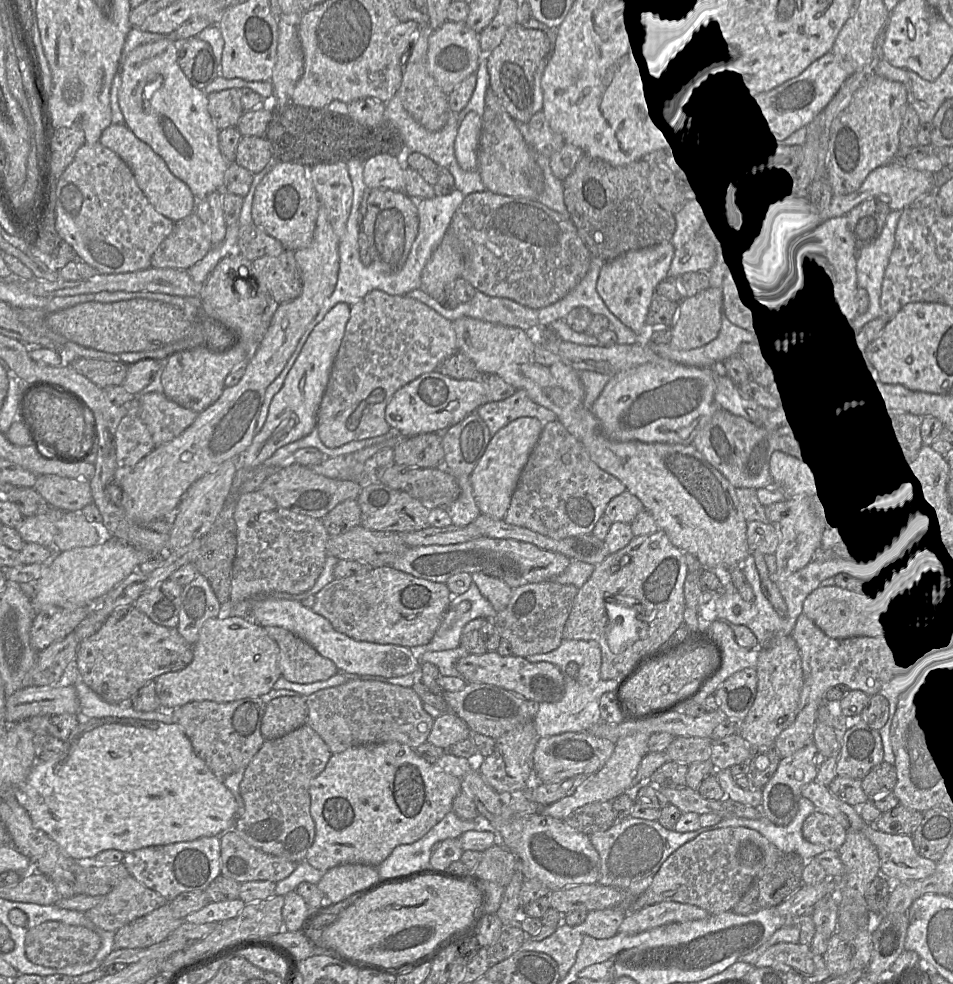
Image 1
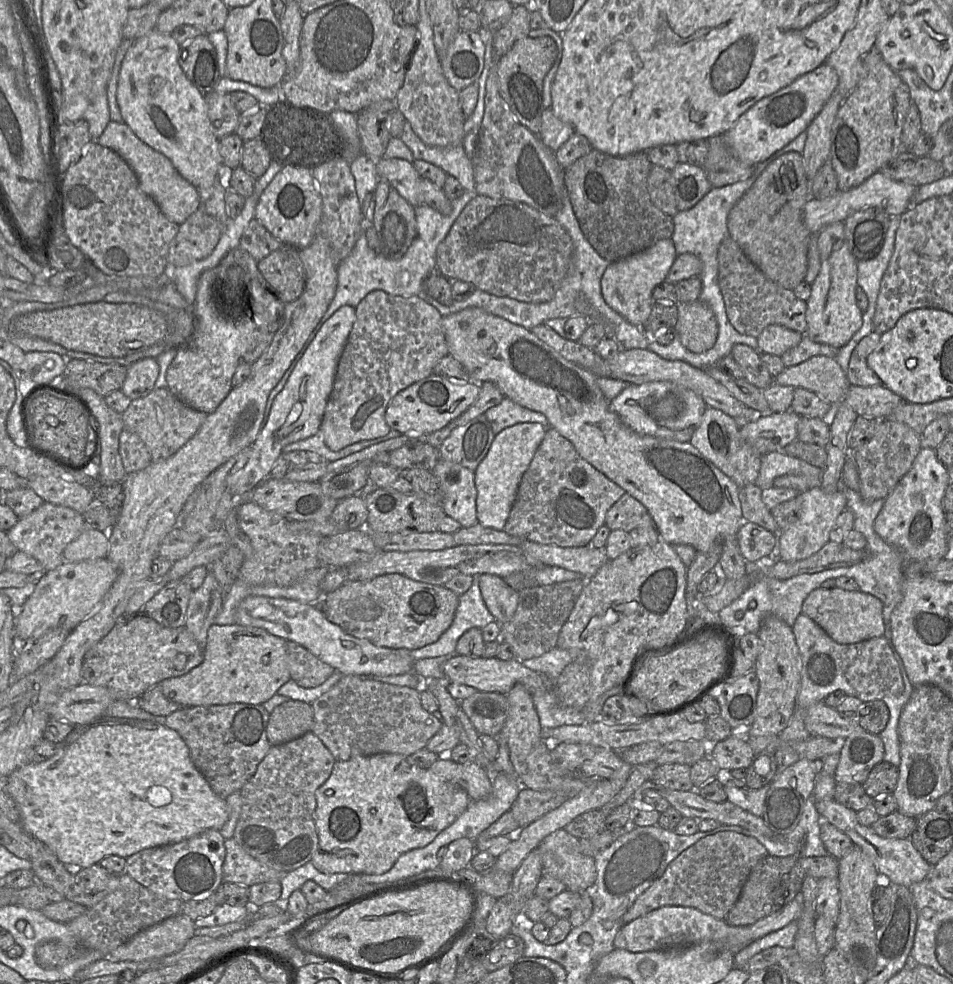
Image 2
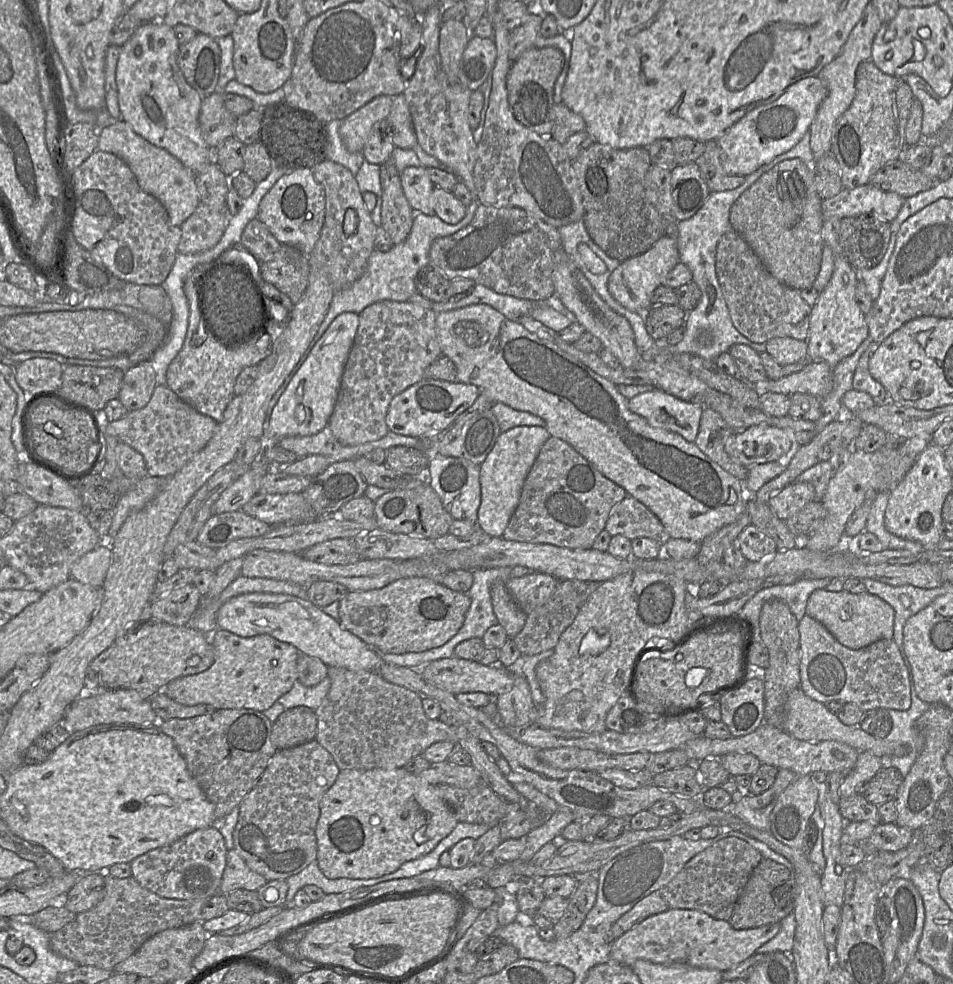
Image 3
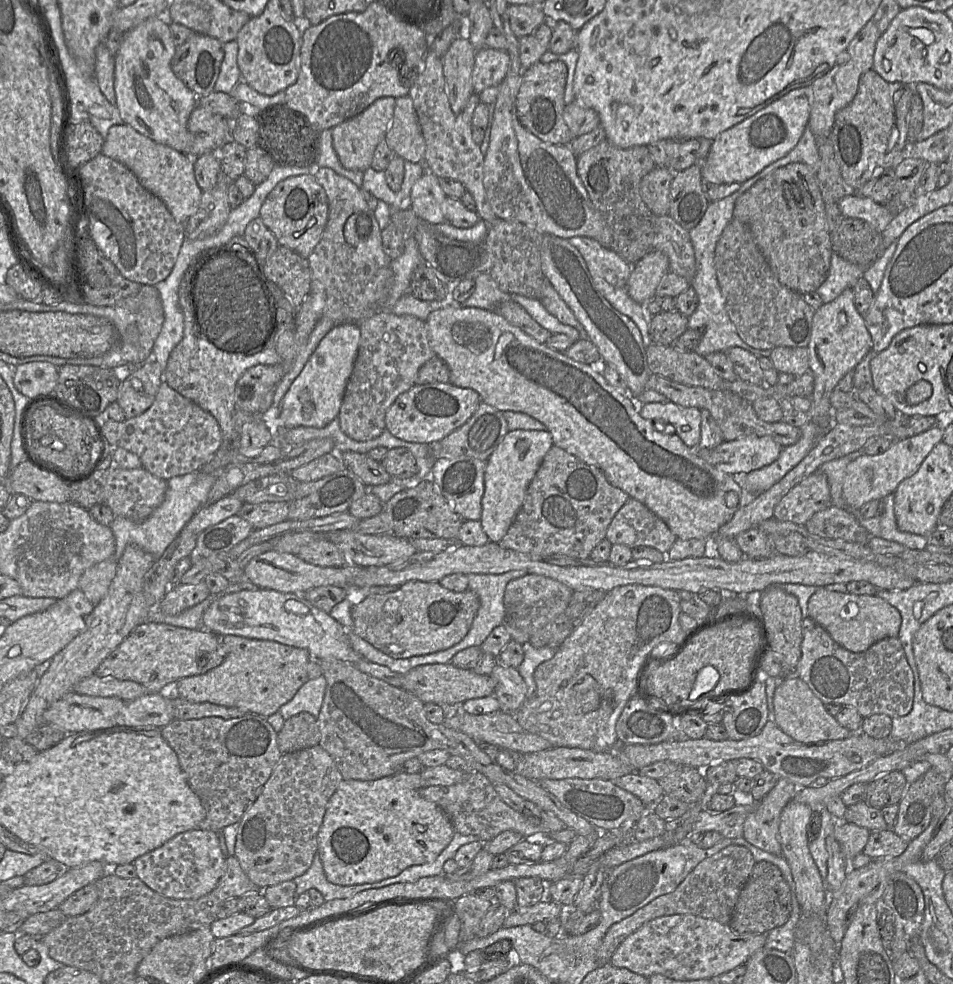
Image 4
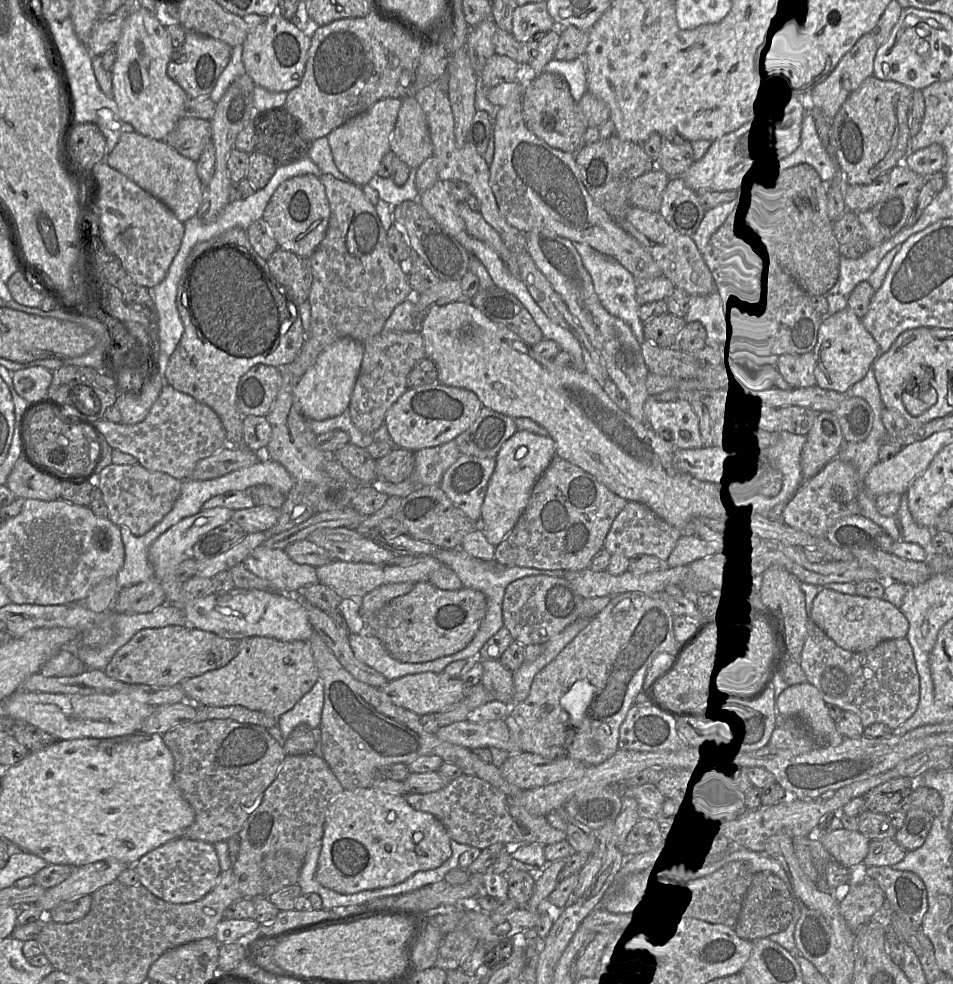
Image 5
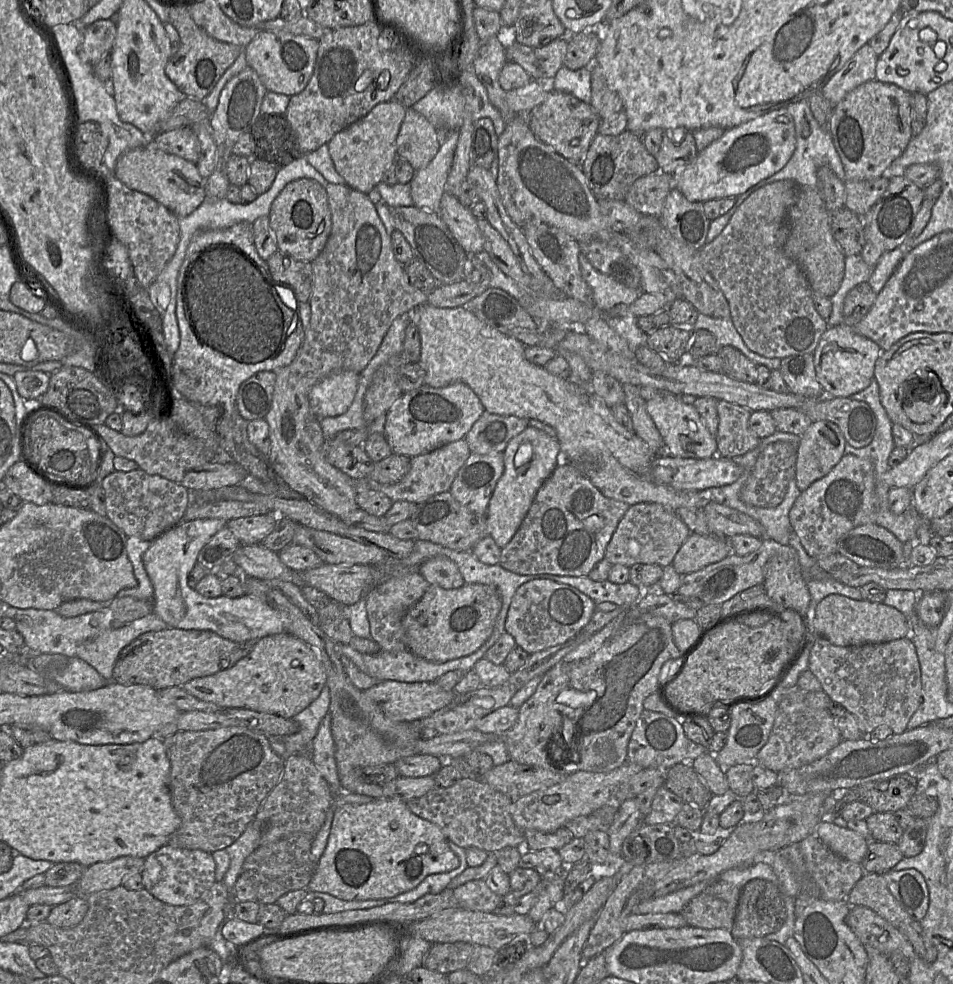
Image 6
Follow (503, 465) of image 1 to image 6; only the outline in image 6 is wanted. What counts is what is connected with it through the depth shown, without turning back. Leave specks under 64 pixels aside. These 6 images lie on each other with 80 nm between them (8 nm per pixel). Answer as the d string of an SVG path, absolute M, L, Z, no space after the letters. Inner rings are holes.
M529 426L508 442L503 451L503 459L504 472L491 495L485 514L488 534L500 548L512 539L538 489L562 461L562 455L556 438Z

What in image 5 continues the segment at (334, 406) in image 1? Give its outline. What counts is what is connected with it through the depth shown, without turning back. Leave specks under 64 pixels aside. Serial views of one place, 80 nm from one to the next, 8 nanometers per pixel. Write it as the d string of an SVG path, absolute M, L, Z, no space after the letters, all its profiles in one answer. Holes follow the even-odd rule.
M419 331L380 333L363 343L361 367L348 406L351 421L361 433L372 434L383 424L388 409L408 390L409 372L425 357Z

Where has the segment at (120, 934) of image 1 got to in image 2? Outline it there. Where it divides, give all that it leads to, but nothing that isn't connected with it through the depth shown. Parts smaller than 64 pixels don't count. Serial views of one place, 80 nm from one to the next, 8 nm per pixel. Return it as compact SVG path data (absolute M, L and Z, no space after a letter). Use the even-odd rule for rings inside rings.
M178 914L140 931L104 958L113 962L159 959L180 951L196 928L190 917Z

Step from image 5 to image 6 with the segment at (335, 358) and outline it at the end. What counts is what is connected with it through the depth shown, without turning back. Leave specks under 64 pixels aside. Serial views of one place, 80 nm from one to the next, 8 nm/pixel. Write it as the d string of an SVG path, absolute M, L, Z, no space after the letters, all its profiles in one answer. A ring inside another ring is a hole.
M340 371L316 383L308 395L313 413L318 418L335 417L345 413L357 391L359 374L354 371Z

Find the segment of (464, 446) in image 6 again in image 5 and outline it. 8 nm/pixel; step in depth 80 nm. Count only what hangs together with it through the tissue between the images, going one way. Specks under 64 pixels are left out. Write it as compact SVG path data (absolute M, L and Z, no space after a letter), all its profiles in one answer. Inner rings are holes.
M455 440L415 451L414 470L408 479L416 490L423 486L439 485L446 470L461 455Z

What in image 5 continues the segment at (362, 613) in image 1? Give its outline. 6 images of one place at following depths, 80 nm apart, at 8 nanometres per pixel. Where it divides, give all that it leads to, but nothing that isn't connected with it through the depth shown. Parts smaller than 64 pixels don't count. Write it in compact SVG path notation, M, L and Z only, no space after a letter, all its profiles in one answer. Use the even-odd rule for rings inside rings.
M417 582L405 595L386 603L369 625L365 623L365 633L377 637L394 659L401 662L421 663L454 654L464 649L473 639L486 613L485 595L474 589L462 587L458 590L442 590L427 582Z

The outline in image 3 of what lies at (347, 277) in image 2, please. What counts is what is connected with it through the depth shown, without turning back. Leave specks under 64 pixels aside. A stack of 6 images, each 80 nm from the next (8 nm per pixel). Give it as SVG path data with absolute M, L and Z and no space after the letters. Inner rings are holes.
M473 203L473 205L469 206L465 217L460 221L458 225L447 224L435 214L426 215L421 212L415 212L412 229L408 237L403 242L394 245L388 252L374 250L368 259L366 270L362 276L349 288L334 293L332 302L323 321L319 326L317 333L311 340L304 354L300 357L294 369L289 374L288 380L286 381L284 387L274 397L270 409L273 409L277 404L279 398L284 393L294 374L307 358L311 349L326 332L331 322L339 314L344 312L354 312L359 315L366 307L376 302L384 300L397 302L408 301L412 295L417 293L415 278L423 267L429 265L429 252L431 243L437 238L450 236L466 227L472 221L478 204L479 203Z

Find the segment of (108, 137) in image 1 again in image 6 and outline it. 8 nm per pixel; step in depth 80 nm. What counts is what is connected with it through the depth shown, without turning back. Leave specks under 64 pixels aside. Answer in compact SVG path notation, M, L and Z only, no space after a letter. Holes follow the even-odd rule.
M155 147L131 149L117 160L114 175L132 190L147 194L177 217L185 217L195 211L205 199L205 180L197 165L177 155Z

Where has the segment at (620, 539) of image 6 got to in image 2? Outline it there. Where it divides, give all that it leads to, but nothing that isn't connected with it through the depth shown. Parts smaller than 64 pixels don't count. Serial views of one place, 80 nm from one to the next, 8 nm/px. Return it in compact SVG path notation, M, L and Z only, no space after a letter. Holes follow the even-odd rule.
M624 495L607 511L605 524L612 530L629 532L638 527L654 527L655 524L645 506L631 495Z

